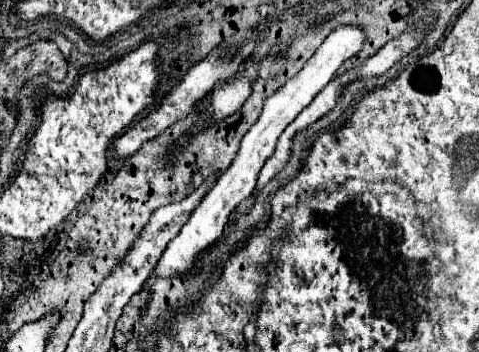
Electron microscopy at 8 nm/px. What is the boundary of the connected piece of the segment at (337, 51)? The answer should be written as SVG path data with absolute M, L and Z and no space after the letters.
M345 24L345 26L339 26L337 30L333 30L325 42L319 46L319 50L309 58L309 62L305 64L305 68L291 80L287 80L273 96L269 96L265 100L265 106L263 106L263 112L259 116L259 120L253 124L253 128L243 136L241 140L241 148L239 148L239 154L235 156L233 164L219 176L219 180L215 182L215 186L209 190L209 194L201 200L201 204L197 206L197 210L191 214L189 222L181 228L179 236L173 238L159 264L155 266L153 274L149 276L149 280L145 282L143 290L149 290L149 286L153 286L157 280L161 278L175 278L179 274L185 274L193 268L193 262L195 258L205 250L209 248L211 244L215 244L221 236L223 236L223 230L225 230L225 224L229 220L229 214L235 210L235 206L239 202L243 202L255 188L255 182L257 182L257 174L259 170L263 168L265 160L269 156L273 156L275 152L275 142L277 138L281 136L281 132L297 118L297 114L309 106L309 102L333 80L335 72L343 66L345 60L349 60L351 56L359 54L363 44L367 40L367 32L363 26L357 26L357 24Z

